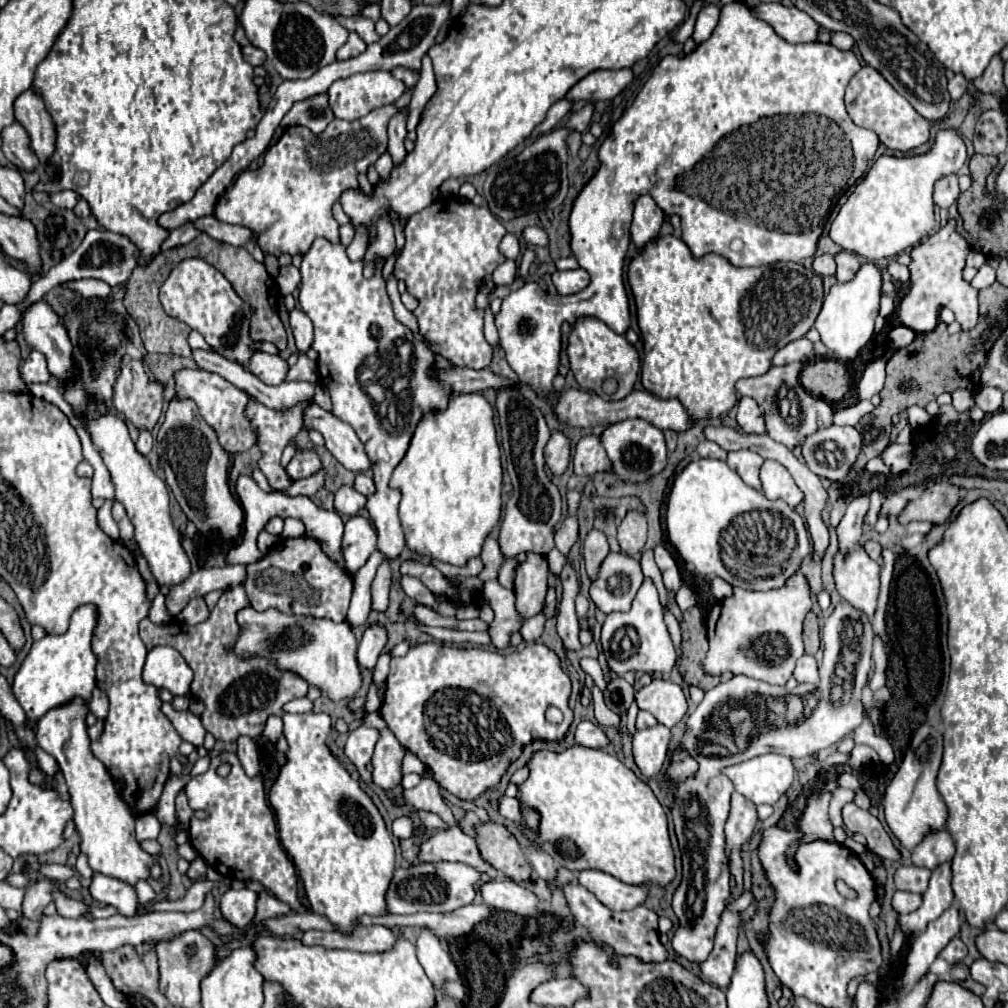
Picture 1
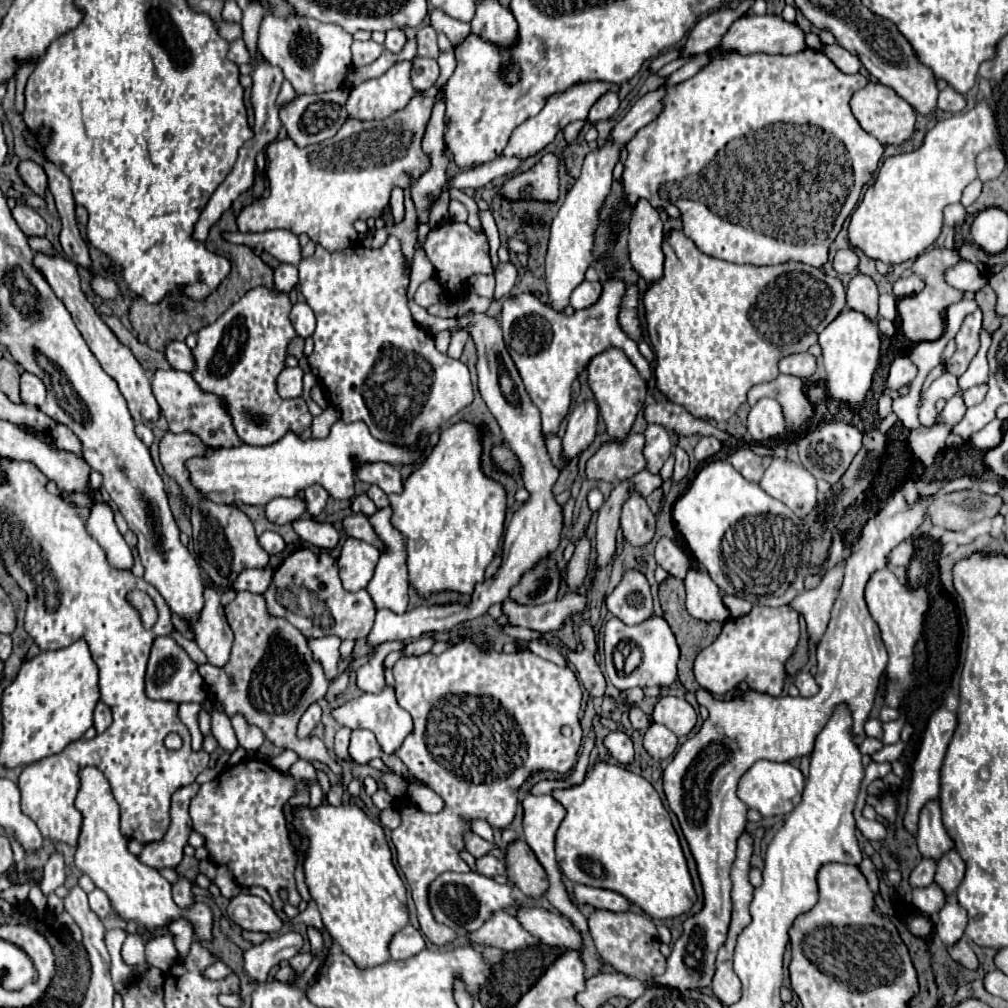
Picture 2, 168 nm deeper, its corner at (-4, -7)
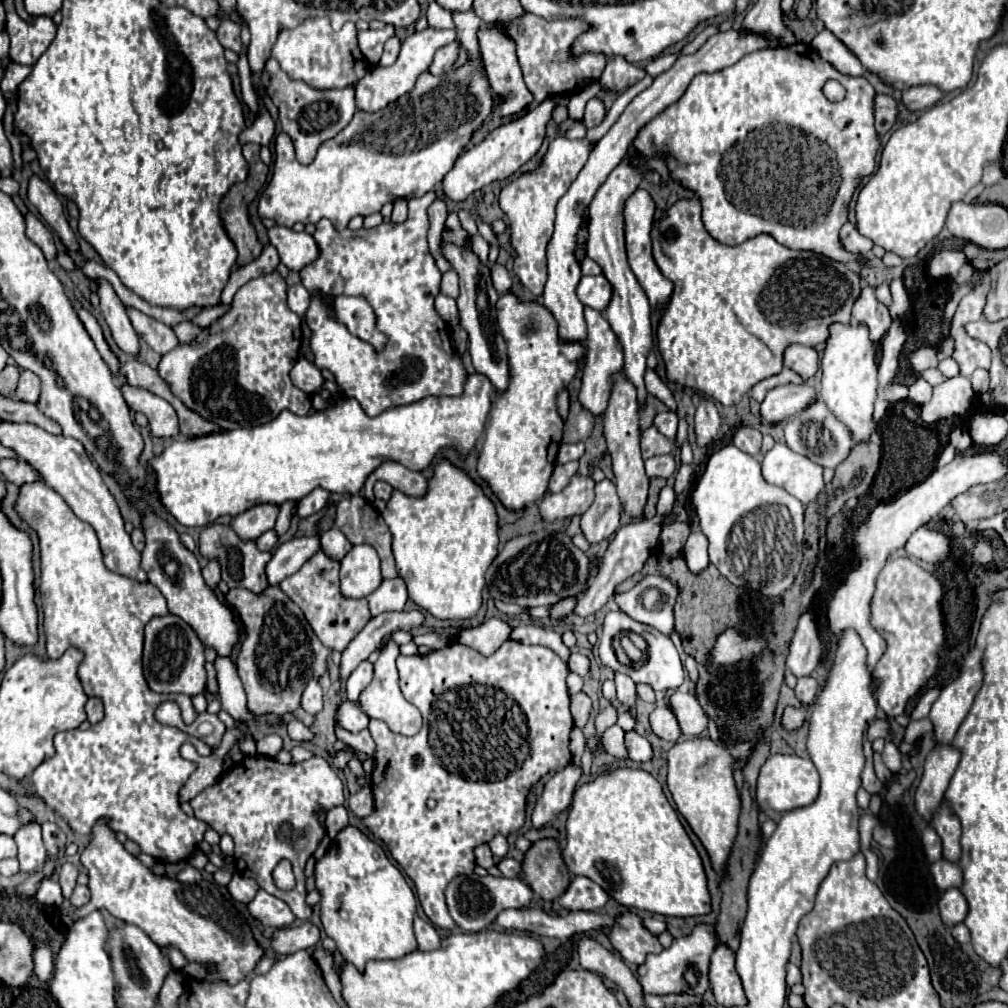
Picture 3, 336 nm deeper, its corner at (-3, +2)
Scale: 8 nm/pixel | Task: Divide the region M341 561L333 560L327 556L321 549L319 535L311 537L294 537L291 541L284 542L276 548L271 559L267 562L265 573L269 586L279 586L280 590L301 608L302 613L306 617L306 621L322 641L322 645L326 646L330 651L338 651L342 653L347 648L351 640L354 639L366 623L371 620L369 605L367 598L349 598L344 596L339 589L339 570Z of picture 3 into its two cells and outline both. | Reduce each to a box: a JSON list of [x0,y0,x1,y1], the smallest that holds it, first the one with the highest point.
[[265,535,321,586],[278,549,371,653]]

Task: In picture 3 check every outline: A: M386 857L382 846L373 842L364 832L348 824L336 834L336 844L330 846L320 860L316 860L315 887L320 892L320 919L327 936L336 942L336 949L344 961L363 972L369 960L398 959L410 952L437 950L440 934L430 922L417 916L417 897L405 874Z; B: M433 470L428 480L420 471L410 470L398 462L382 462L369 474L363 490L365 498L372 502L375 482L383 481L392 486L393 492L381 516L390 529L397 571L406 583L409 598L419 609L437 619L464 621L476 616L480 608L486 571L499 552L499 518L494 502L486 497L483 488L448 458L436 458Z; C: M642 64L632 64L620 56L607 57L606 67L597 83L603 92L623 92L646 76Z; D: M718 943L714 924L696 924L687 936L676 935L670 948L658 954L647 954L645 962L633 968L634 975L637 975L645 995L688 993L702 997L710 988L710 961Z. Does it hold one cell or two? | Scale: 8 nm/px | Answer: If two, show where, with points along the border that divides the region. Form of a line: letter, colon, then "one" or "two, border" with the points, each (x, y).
A: two, border (415, 914), (412, 920), (412, 931), (417, 948)
B: two, border (428, 480), (425, 492), (420, 496), (409, 496), (397, 489), (393, 490)
C: one
D: one

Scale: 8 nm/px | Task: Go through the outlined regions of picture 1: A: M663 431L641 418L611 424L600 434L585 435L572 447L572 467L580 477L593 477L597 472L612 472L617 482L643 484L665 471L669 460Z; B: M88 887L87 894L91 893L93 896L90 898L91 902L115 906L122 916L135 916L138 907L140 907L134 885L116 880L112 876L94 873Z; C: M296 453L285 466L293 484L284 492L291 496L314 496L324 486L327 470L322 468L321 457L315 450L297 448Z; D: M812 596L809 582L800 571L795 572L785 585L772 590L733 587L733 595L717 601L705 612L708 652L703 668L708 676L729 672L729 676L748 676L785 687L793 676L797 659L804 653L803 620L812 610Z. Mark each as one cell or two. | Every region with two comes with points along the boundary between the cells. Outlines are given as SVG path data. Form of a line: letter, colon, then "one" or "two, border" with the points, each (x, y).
A: two, border (598, 434), (599, 443), (606, 454), (609, 469)
B: one
C: two, border (321, 468), (306, 477), (293, 481)
D: one

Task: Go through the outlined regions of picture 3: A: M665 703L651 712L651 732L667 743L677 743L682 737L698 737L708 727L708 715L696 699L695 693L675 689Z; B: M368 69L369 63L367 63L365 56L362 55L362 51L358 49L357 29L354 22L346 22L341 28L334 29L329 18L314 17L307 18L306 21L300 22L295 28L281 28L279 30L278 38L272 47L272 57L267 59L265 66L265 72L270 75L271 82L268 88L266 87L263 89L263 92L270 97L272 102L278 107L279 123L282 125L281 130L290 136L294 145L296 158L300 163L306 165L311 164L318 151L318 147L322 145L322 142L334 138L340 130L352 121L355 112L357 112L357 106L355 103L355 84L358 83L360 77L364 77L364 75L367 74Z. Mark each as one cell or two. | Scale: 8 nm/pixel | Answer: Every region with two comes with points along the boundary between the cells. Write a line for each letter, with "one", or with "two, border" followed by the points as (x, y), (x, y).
A: two, border (666, 703), (676, 718), (682, 736)
B: two, border (272, 57), (288, 76), (304, 81), (314, 88), (341, 88), (347, 85), (354, 87)

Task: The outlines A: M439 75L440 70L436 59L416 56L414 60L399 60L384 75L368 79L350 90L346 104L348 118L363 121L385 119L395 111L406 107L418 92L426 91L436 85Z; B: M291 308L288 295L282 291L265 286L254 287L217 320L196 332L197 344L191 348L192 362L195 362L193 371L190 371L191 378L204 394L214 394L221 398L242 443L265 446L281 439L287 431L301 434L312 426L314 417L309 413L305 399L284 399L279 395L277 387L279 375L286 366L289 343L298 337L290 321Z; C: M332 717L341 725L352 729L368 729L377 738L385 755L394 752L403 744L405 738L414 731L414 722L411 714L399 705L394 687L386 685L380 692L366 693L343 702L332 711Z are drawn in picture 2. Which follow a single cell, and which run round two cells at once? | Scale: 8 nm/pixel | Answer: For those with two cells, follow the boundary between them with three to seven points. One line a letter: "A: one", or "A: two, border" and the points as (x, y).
A: two, border (414, 60), (411, 69), (411, 83), (417, 92)
B: one
C: one

